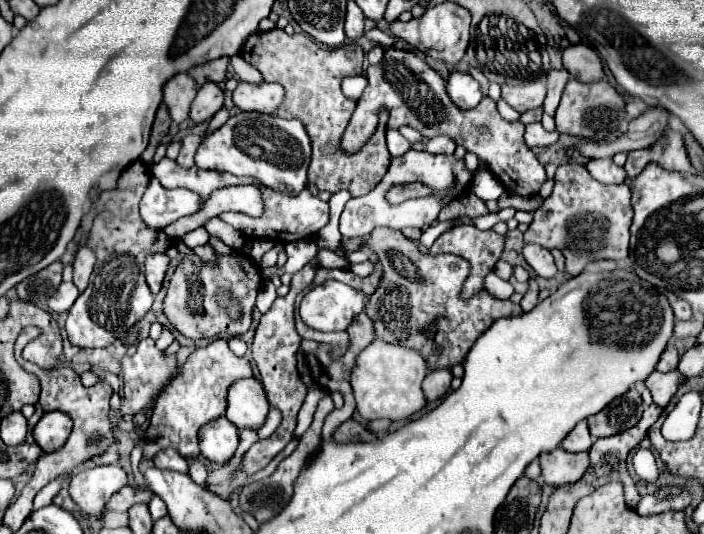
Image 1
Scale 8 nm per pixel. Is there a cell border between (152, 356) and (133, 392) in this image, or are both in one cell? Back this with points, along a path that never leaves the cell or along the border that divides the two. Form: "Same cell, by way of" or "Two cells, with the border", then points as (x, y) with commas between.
Same cell, by way of (148, 391), (136, 395)

